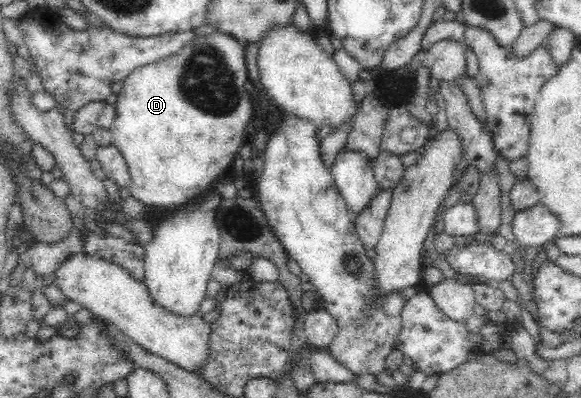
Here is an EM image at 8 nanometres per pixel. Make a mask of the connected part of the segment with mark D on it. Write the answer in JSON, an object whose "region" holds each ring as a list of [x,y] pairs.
{"region":[[[217,32],[213,35],[196,35],[196,37],[184,48],[177,51],[170,57],[161,59],[156,63],[151,63],[145,66],[140,66],[129,73],[124,79],[124,87],[118,93],[118,99],[115,103],[117,116],[114,123],[110,126],[112,132],[113,144],[120,150],[123,155],[126,166],[128,166],[128,191],[132,197],[135,197],[140,203],[147,207],[158,208],[160,210],[172,211],[193,202],[196,198],[208,192],[212,185],[219,179],[220,176],[227,175],[230,172],[230,167],[233,161],[238,156],[240,147],[249,140],[246,127],[252,119],[252,101],[250,93],[244,90],[244,84],[249,80],[248,70],[244,62],[244,49],[242,43],[234,39],[231,35]]]}

